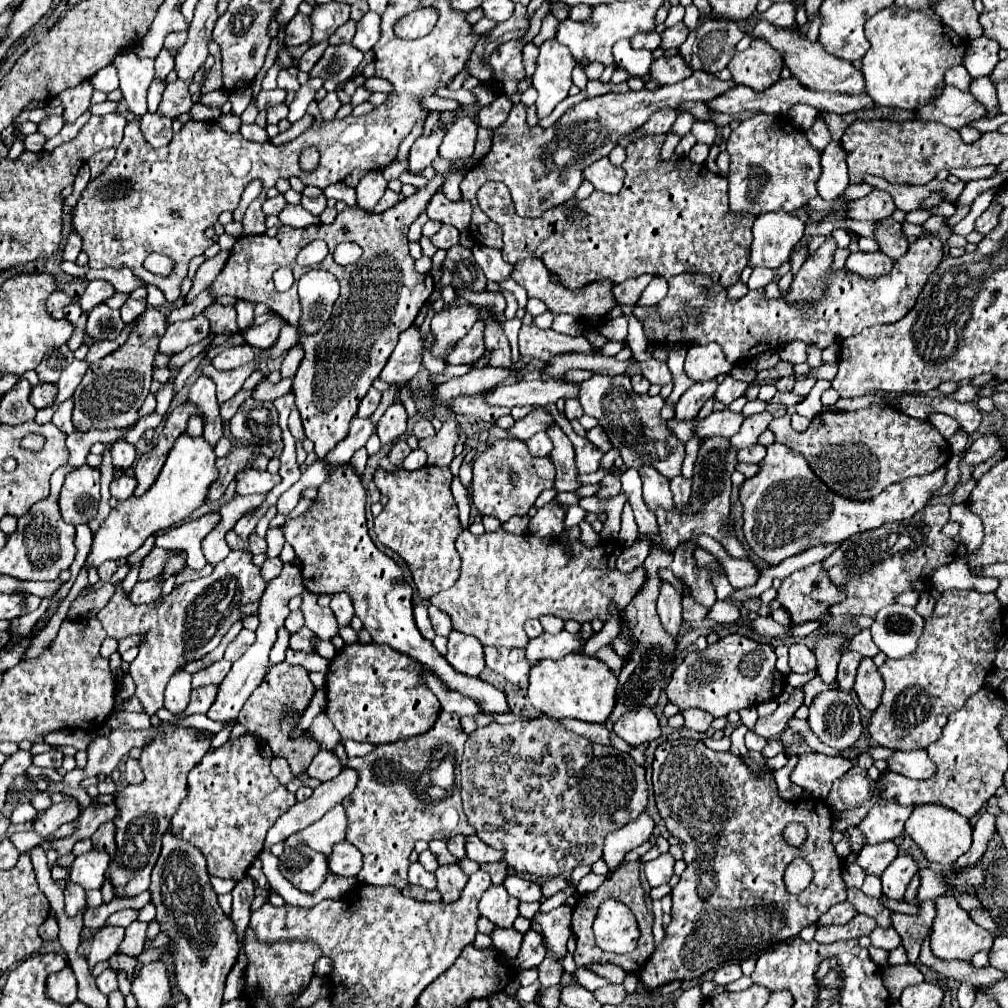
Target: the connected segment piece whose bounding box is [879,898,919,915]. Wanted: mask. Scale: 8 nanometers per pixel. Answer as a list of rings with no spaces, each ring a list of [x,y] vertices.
[[[880,898],[881,903],[886,907],[889,908],[892,912],[895,913],[903,913],[908,915],[914,915],[918,913],[919,905],[909,905],[906,902],[902,901],[895,901],[895,900],[883,900]]]

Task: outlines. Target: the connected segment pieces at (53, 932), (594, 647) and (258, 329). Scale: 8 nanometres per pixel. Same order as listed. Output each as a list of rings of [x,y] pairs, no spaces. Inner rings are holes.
[[[51,916],[49,920],[45,920],[39,928],[39,934],[43,936],[43,940],[57,940],[57,934],[59,934],[59,924],[55,920],[55,916]]]
[[[613,603],[610,605],[610,614],[602,630],[595,634],[583,648],[583,654],[594,656],[596,652],[605,645],[610,644],[620,631],[620,622],[617,609]]]
[[[273,312],[271,318],[263,326],[251,326],[243,330],[245,340],[259,348],[271,348],[273,340],[277,340],[277,332],[281,332],[281,324],[285,324],[285,320],[281,320],[281,316]]]

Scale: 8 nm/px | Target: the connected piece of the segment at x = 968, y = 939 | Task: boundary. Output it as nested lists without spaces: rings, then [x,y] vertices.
[[[955,894],[935,898],[935,910],[937,910],[937,916],[935,916],[935,922],[933,922],[931,948],[933,948],[933,954],[935,954],[937,958],[941,958],[941,960],[953,960],[953,958],[971,960],[973,954],[991,948],[991,944],[993,944],[991,934],[985,932],[981,926],[977,926],[977,924],[971,920],[969,912],[963,910],[961,904],[957,904]]]

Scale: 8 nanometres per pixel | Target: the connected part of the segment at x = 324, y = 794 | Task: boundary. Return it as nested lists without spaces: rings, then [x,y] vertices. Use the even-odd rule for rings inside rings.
[[[345,768],[341,776],[323,782],[319,788],[315,788],[309,800],[297,802],[269,828],[265,838],[265,850],[269,850],[277,842],[285,842],[291,834],[323,818],[325,812],[329,812],[337,802],[341,802],[345,796],[353,792],[355,784],[357,784],[357,772],[353,772],[353,768]]]

